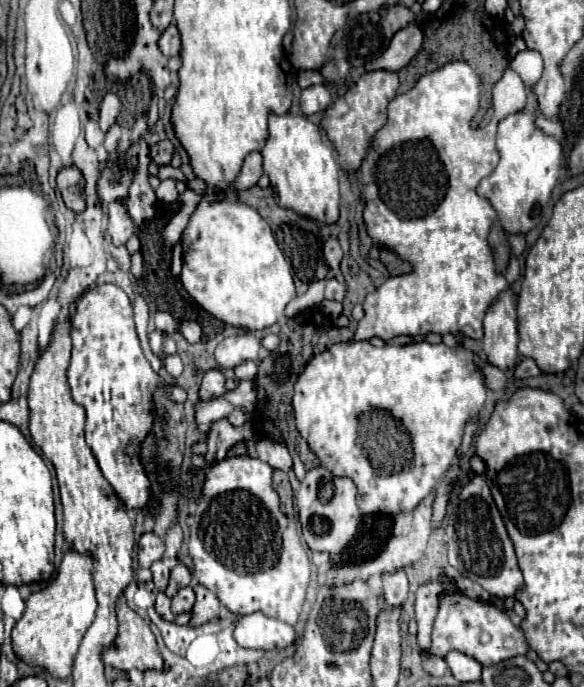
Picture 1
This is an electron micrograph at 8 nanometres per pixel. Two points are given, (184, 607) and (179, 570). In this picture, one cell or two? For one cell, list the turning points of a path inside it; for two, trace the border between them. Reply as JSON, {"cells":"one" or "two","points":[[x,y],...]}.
{"cells":"two","points":[[171,598],[174,597],[174,595],[176,595],[176,593],[182,587],[187,587],[190,585]]}

